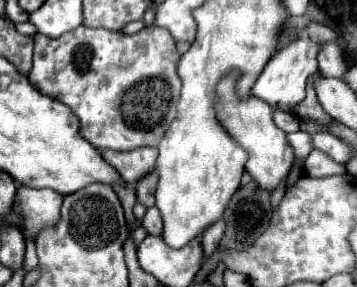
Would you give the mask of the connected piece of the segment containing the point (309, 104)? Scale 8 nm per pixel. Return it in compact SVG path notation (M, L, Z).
M312 77L310 83L308 83L306 99L304 99L300 105L296 105L296 107L292 109L292 113L298 115L300 119L310 117L310 119L314 119L314 121L318 121L318 123L322 123L322 125L328 125L332 119L330 119L330 115L318 105L318 99L316 99L316 93L314 93L314 87L312 87L312 81L314 81L314 77Z

